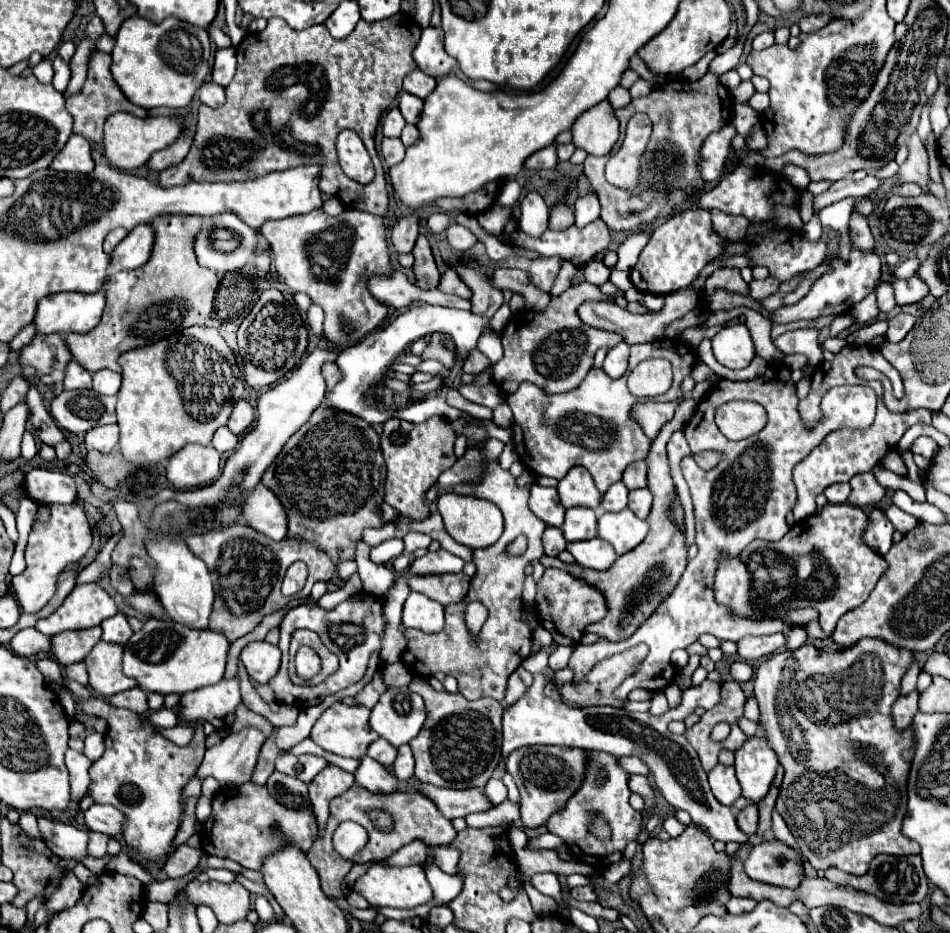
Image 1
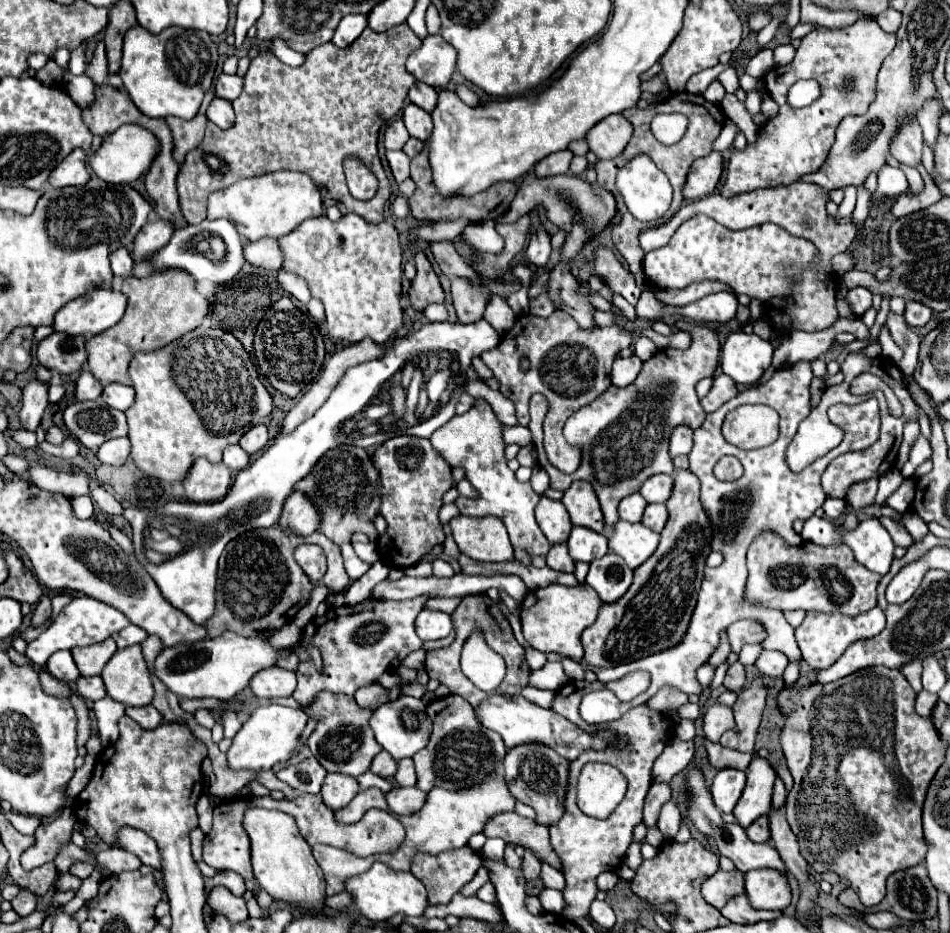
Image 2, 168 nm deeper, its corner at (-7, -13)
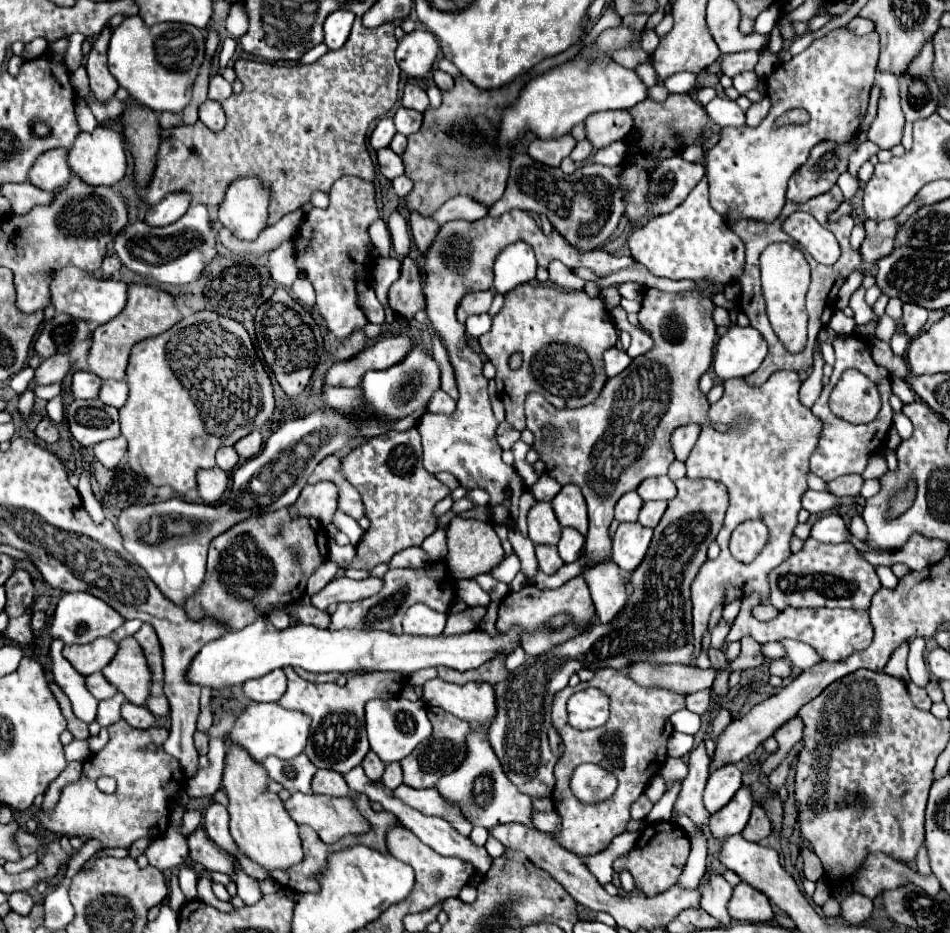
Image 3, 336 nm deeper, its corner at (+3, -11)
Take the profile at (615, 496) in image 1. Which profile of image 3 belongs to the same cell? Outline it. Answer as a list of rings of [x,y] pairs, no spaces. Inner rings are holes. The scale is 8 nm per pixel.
[[[635,490],[627,492],[625,496],[621,496],[621,500],[615,506],[615,518],[619,522],[635,522],[641,506],[643,506],[643,500],[639,498],[639,494]]]

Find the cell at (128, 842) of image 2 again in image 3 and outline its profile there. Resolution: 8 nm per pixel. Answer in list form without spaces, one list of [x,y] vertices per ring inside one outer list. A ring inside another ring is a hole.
[[[181,806],[171,810],[171,824],[173,826],[169,826],[169,830],[145,850],[149,864],[161,872],[177,868],[187,860],[187,838],[179,832],[181,816],[183,816]]]

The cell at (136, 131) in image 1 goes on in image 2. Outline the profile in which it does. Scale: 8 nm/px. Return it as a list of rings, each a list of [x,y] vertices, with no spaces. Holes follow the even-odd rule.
[[[123,124],[113,134],[109,134],[103,140],[101,148],[91,156],[91,168],[101,180],[105,180],[109,184],[131,184],[139,176],[149,172],[159,150],[161,150],[161,144],[153,132],[149,132],[147,128],[137,126],[137,124]]]

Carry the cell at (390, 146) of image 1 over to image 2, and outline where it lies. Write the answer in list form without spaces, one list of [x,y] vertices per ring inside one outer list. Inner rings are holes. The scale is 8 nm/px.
[[[387,152],[387,160],[393,172],[393,178],[397,180],[397,184],[401,184],[403,180],[409,178],[409,156],[405,152]]]

